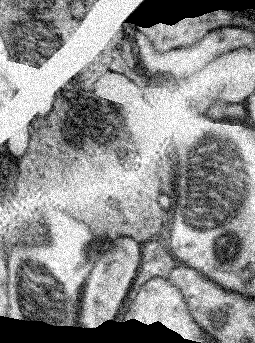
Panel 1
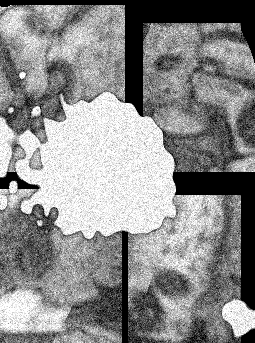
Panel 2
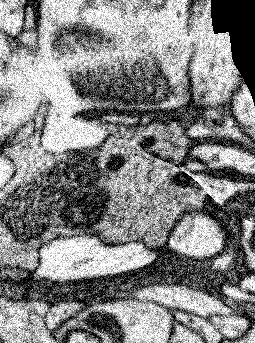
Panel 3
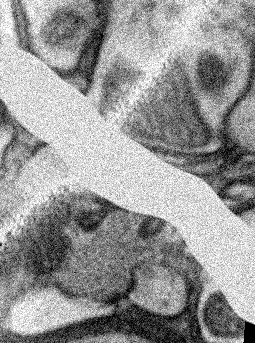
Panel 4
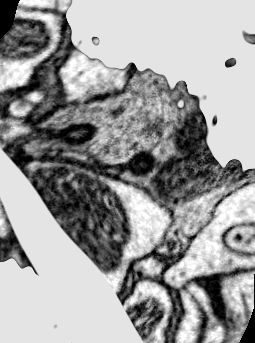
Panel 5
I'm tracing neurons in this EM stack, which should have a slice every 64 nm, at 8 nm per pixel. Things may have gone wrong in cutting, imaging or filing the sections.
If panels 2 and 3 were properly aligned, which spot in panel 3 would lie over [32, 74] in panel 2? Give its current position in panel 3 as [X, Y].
[9, 10]

